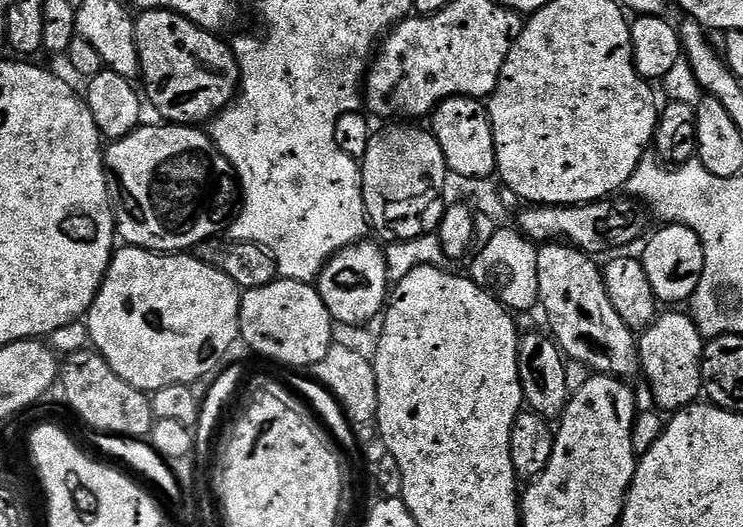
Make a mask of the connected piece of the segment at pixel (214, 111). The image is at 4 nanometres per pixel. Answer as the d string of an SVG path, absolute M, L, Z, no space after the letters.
M166 10L140 12L135 21L143 91L147 103L152 103L165 121L200 126L203 120L211 121L235 101L240 87L240 63L217 33L202 30L194 22Z

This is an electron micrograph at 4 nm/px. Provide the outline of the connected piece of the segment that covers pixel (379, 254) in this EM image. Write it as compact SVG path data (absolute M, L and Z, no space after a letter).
M361 242L351 244L349 248L344 248L337 256L328 261L328 265L320 272L318 287L322 302L330 310L333 321L340 324L368 324L372 319L379 317L385 311L390 300L390 269L388 267L388 257L385 249L379 248L376 244Z

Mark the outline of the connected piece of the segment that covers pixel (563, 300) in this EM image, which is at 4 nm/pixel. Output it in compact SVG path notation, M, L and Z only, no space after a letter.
M553 242L539 245L537 254L537 276L540 286L539 303L552 323L551 335L560 346L561 352L569 361L577 360L588 368L593 368L593 373L601 376L615 376L617 378L632 378L637 375L640 368L640 354L638 340L633 329L622 322L618 310L614 310L614 302L610 302L610 294L604 285L604 273L601 265L595 264L589 253L569 246L564 242Z

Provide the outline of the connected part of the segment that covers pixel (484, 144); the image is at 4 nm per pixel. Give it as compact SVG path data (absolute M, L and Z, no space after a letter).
M456 96L453 100L443 100L439 108L432 113L430 123L432 123L430 131L442 148L442 154L445 155L447 171L453 177L461 176L464 180L484 180L491 172L493 175L497 171L492 119L488 117L488 109L481 101L472 100L469 96Z

